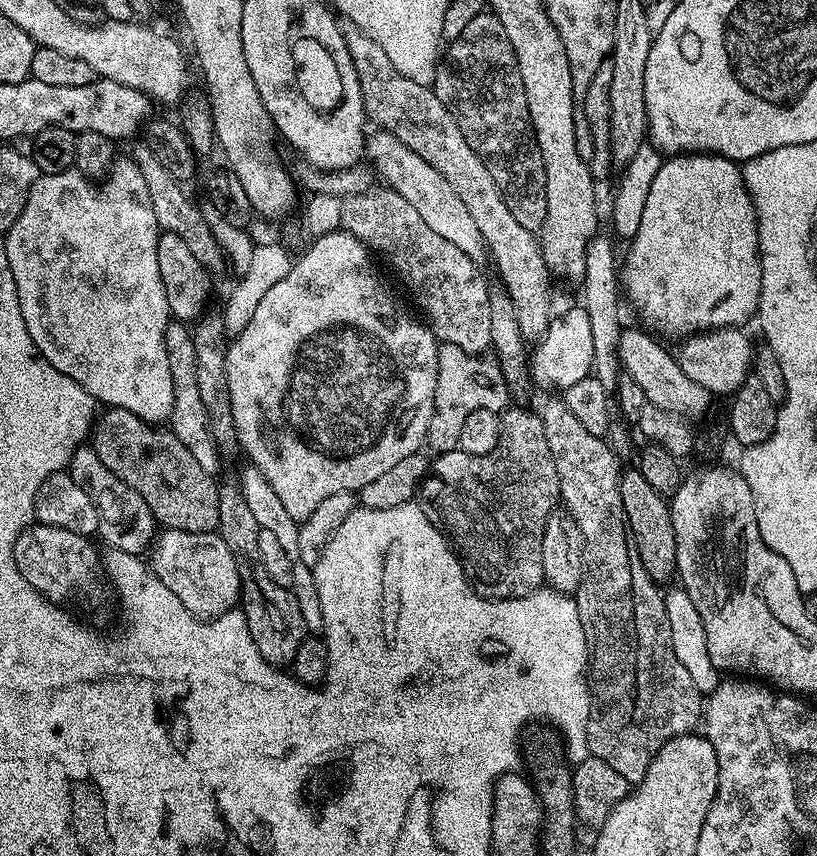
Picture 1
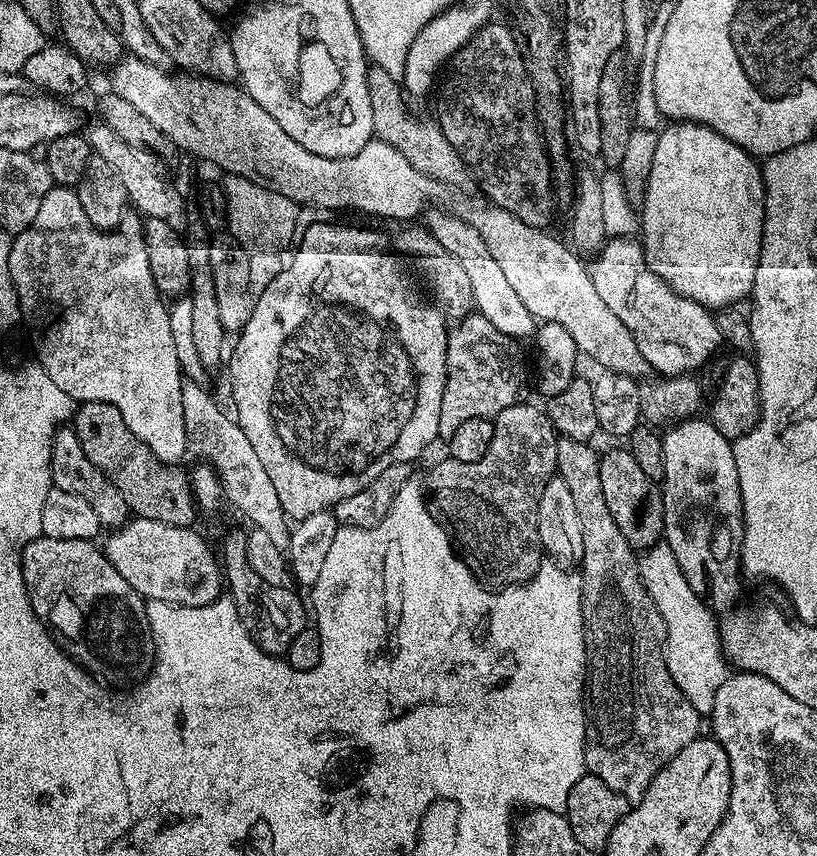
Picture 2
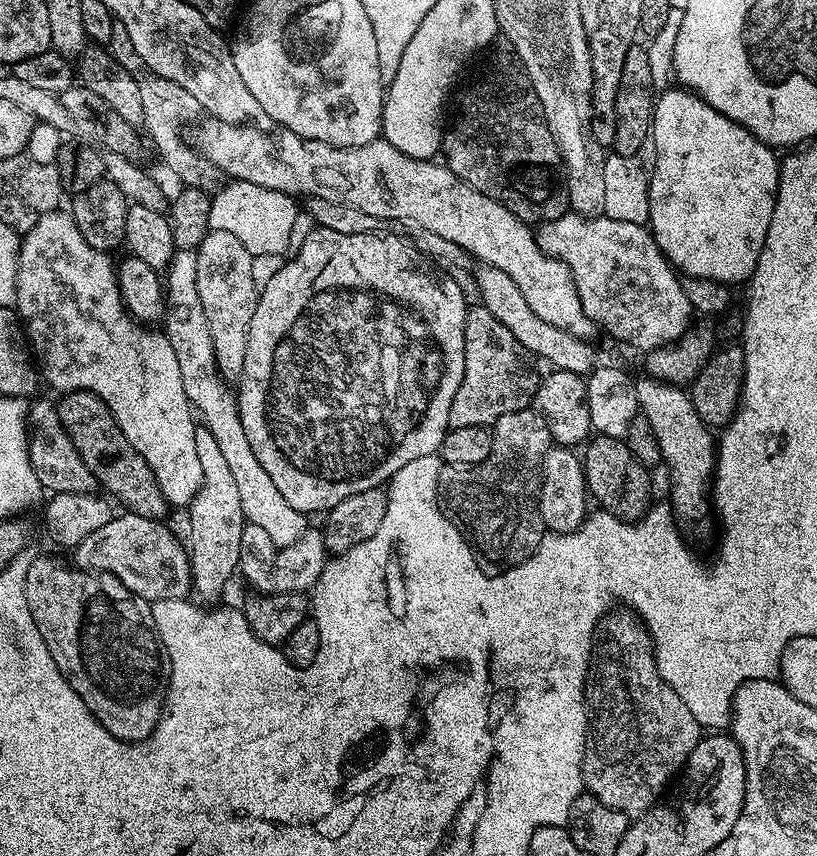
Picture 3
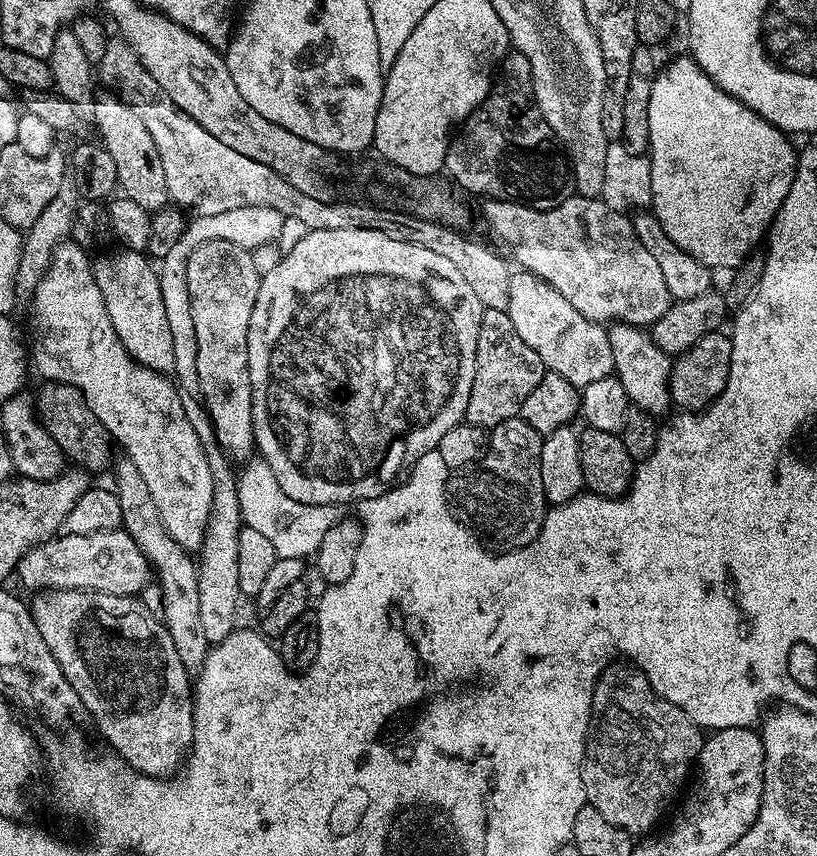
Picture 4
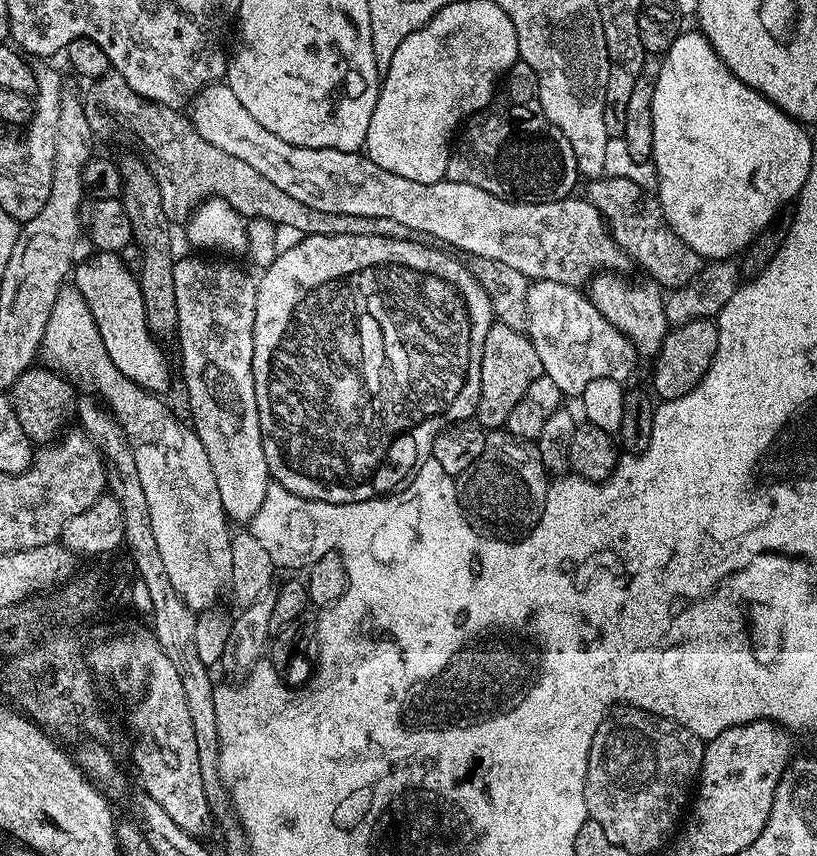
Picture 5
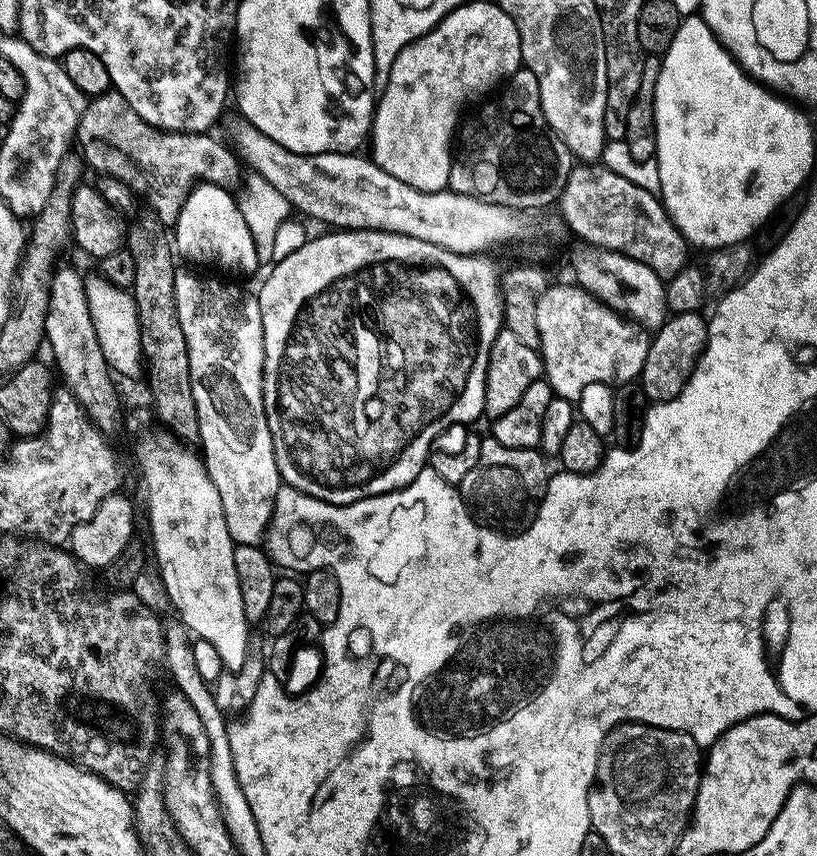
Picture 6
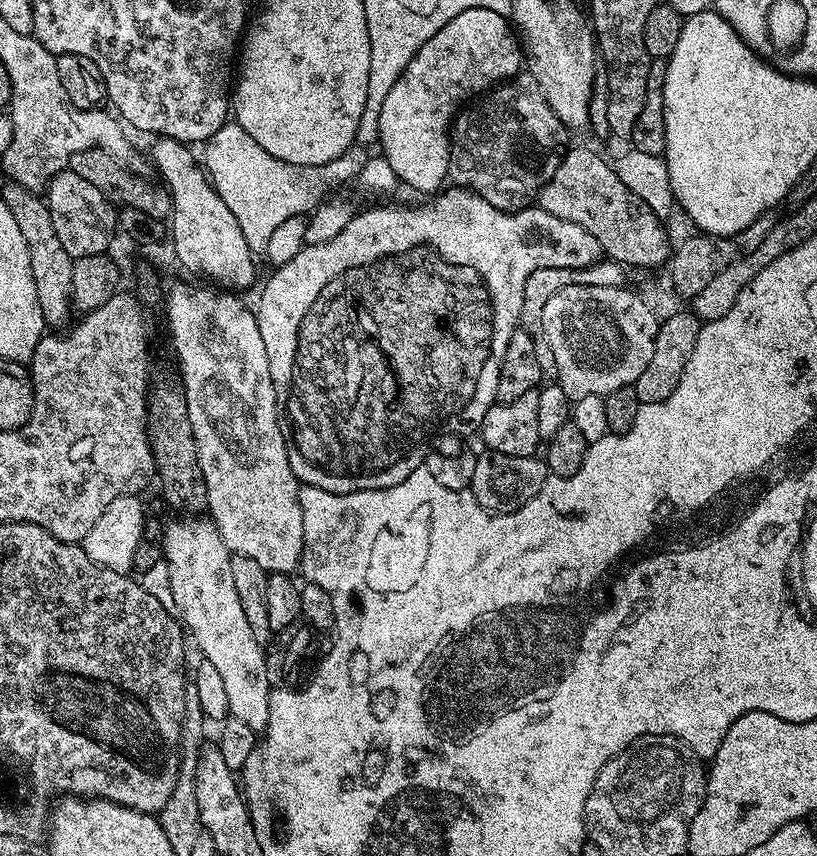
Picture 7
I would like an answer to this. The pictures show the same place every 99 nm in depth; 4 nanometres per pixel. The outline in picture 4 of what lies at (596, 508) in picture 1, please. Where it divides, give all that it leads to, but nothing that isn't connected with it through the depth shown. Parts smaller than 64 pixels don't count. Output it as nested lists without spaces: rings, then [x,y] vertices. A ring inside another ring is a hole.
[[[624,662],[613,663],[601,672],[592,695],[592,722],[588,725],[588,745],[584,747],[584,769],[580,775],[585,801],[598,810],[606,822],[614,822],[614,826],[631,832],[633,837],[651,833],[679,794],[684,779],[687,776],[689,779],[705,739],[700,725],[678,706],[663,700],[639,668]]]

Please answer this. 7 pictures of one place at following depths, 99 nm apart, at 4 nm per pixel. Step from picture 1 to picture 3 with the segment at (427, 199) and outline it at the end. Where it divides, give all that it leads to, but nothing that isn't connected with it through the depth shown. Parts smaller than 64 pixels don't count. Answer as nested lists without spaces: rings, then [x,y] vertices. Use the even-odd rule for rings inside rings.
[[[480,266],[475,269],[474,280],[475,276],[476,288],[481,296],[479,299],[484,308],[490,310],[490,314],[494,314],[494,318],[498,318],[498,322],[502,322],[502,326],[506,326],[506,330],[510,330],[510,334],[514,334],[514,338],[522,342],[522,346],[526,346],[526,350],[531,352],[533,357],[541,361],[549,360],[553,369],[562,372],[587,374],[592,371],[597,360],[595,350],[588,345],[591,343],[583,336],[566,334],[566,330],[558,330],[558,326],[542,322],[542,318],[538,318],[534,310],[530,310],[526,298],[522,298],[522,290],[518,290],[510,274],[502,274],[502,270],[497,268]]]

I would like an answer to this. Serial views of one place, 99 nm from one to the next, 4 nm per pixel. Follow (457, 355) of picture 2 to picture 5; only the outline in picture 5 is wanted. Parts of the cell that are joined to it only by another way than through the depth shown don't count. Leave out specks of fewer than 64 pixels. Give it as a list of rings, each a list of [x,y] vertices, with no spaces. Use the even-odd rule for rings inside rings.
[[[494,322],[486,334],[486,342],[482,346],[482,362],[480,363],[480,397],[474,417],[475,423],[485,430],[500,430],[510,418],[510,410],[526,394],[526,386],[534,378],[542,374],[538,350],[534,350],[532,341],[524,332],[510,330],[510,326]]]

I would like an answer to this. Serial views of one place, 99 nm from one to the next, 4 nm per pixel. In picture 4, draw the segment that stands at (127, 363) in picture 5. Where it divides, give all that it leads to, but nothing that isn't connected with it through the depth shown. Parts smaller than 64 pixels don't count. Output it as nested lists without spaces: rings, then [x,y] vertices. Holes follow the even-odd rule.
[[[117,249],[93,261],[95,282],[102,293],[110,322],[127,352],[139,364],[156,372],[169,373],[174,366],[174,338],[163,305],[159,273],[144,252]]]

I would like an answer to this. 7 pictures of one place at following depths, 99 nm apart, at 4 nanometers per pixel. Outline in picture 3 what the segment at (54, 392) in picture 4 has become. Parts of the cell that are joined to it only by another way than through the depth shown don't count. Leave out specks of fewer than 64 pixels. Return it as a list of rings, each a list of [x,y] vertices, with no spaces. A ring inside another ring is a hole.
[[[86,390],[66,392],[59,399],[56,413],[60,424],[66,430],[66,434],[70,434],[70,442],[74,442],[74,450],[78,450],[82,462],[90,466],[90,474],[94,474],[97,485],[105,488],[103,491],[117,505],[124,504],[120,506],[127,511],[142,518],[163,521],[164,515],[170,511],[169,502],[158,486],[150,466],[146,466],[146,458],[142,458],[142,454],[138,454],[138,450],[134,450],[134,446],[126,442],[126,434],[122,434],[106,402],[102,402],[102,398]]]

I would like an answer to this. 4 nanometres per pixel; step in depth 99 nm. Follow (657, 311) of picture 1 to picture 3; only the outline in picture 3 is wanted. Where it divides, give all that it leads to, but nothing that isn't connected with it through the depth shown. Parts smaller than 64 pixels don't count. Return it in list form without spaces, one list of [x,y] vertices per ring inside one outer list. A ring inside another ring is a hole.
[[[675,86],[669,92],[661,91],[656,98],[656,106],[652,110],[652,126],[650,129],[650,148],[656,151],[656,161],[650,164],[650,179],[648,181],[649,194],[649,216],[647,223],[650,225],[650,231],[656,240],[656,244],[662,250],[664,257],[668,259],[669,264],[676,269],[677,273],[684,276],[697,276],[707,280],[717,280],[720,284],[737,286],[749,279],[753,270],[756,268],[758,258],[764,252],[764,243],[766,234],[770,230],[770,218],[774,218],[774,206],[776,205],[776,195],[778,194],[778,182],[780,181],[781,161],[777,153],[768,145],[761,142],[754,134],[750,134],[738,122],[726,118],[718,110],[696,95],[695,92],[689,92],[683,87]]]

